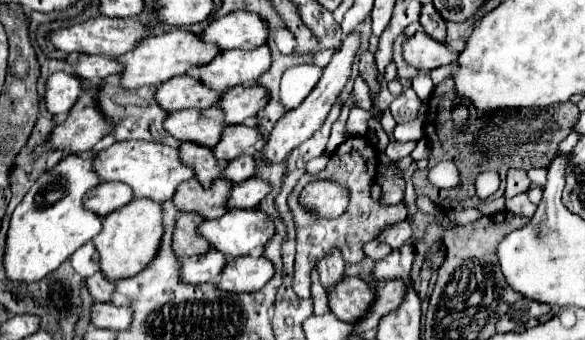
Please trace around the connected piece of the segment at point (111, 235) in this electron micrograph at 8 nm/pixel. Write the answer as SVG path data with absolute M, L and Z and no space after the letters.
M138 198L104 218L102 232L92 240L100 254L100 266L104 274L96 272L94 276L88 278L88 290L96 302L110 302L116 290L114 282L140 274L140 270L144 270L144 266L148 266L148 262L156 258L156 250L160 250L162 238L162 214L164 212L160 204L148 198Z

